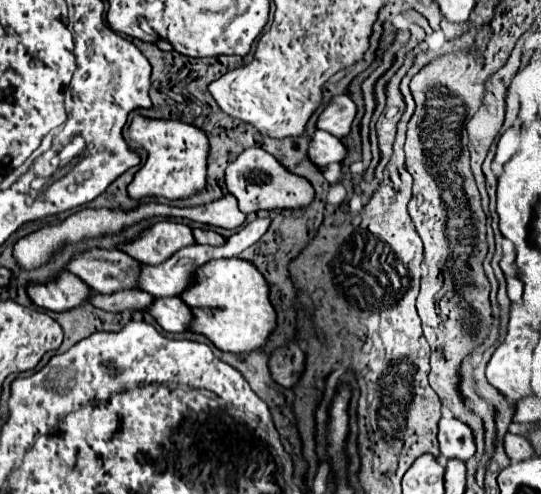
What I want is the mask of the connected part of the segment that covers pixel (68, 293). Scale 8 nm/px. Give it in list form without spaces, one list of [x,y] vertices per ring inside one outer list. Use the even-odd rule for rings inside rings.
[[[64,271],[54,283],[48,285],[30,285],[28,295],[34,301],[34,305],[50,309],[50,311],[66,311],[76,309],[82,303],[88,303],[94,295],[94,289],[80,281],[80,277],[74,277],[72,273]]]

